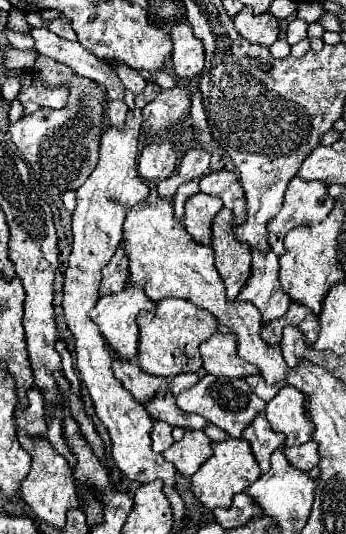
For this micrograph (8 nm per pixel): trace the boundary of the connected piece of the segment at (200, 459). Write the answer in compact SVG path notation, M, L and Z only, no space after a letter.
M185 431L183 439L163 453L163 459L171 461L181 475L191 477L211 455L211 441L203 431Z

